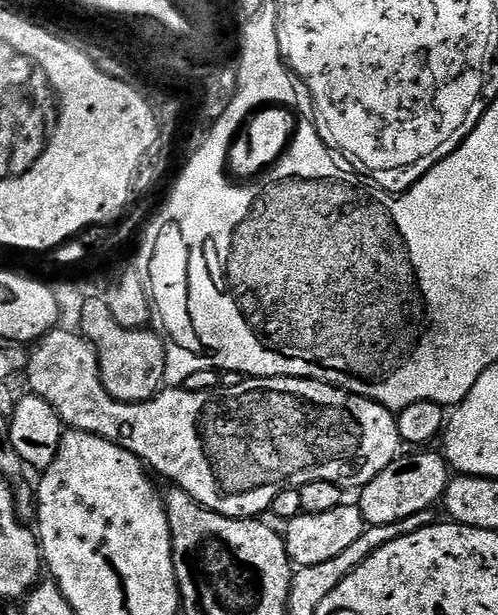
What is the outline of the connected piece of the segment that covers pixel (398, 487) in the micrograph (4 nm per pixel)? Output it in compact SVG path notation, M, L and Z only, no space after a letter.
M414 451L411 457L399 456L397 461L384 467L376 479L363 485L357 494L356 504L364 515L367 526L384 523L400 523L400 519L408 519L408 515L416 515L425 509L434 509L445 498L446 487L452 480L451 470L441 452Z

